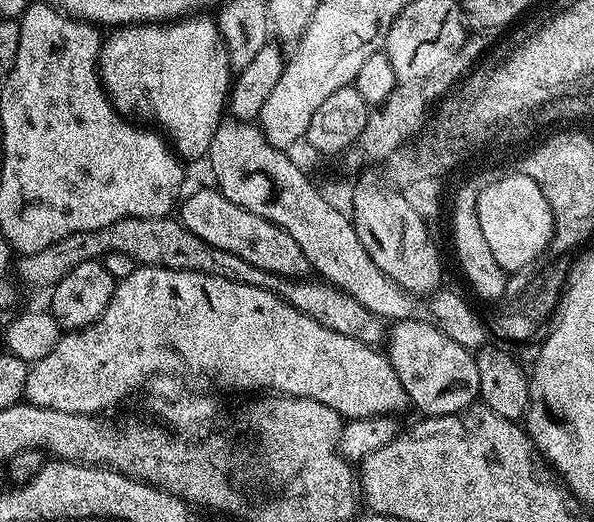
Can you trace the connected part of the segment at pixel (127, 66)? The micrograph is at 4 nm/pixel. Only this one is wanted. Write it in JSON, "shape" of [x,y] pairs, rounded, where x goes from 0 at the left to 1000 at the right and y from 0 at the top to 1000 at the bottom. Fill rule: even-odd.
{"shape":[[[313,31],[276,46],[241,42],[227,50],[199,50],[182,59],[170,84],[170,105],[163,109],[163,140],[170,144],[170,161],[190,205],[219,228],[249,230],[276,255],[293,289],[311,307],[347,301],[357,262],[380,216],[396,148],[365,44],[357,33],[345,33],[352,31]]]}

